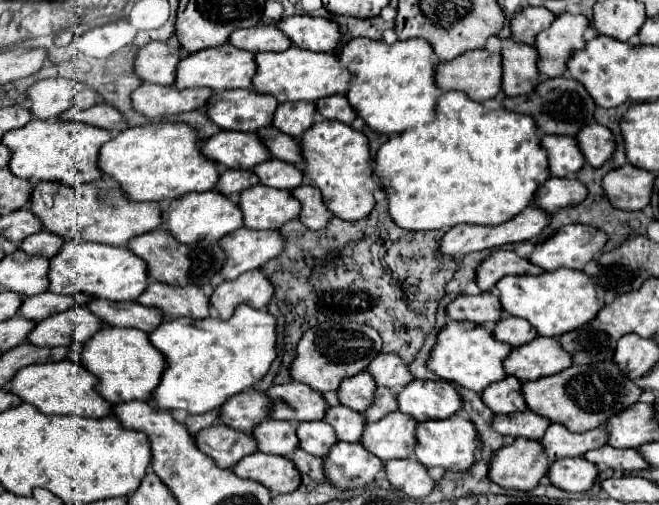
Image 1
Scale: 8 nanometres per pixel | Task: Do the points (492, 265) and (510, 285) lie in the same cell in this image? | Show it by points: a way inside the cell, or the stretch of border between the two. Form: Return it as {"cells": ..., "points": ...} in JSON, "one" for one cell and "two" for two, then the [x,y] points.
{"cells":"two","points":[[494,290],[495,284],[505,276],[538,276],[539,274],[542,274],[544,271]]}

